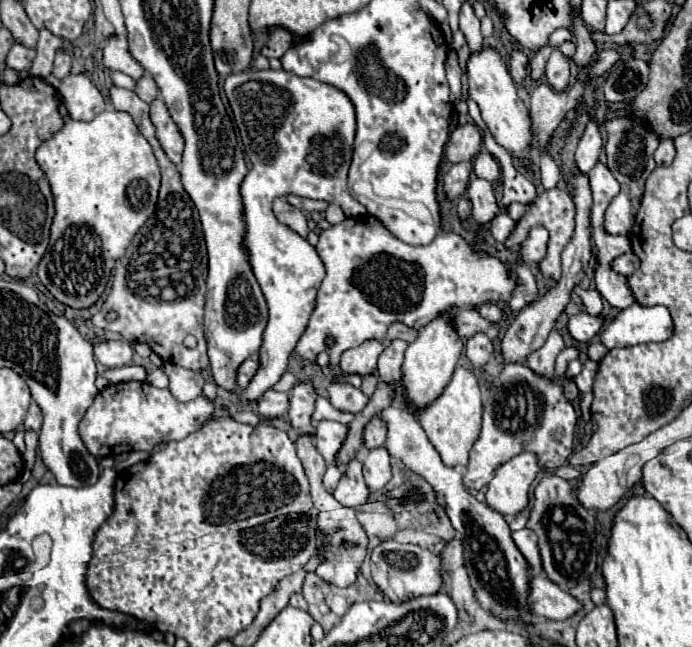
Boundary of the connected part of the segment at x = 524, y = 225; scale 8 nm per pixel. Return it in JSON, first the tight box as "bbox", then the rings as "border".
{"bbox":[504,188,574,280],"border":[[[552,188],[552,190],[542,192],[532,204],[528,204],[526,214],[524,214],[522,220],[516,224],[516,228],[512,230],[512,234],[506,238],[504,246],[506,246],[510,252],[518,254],[520,248],[522,248],[522,244],[524,244],[524,240],[528,238],[530,230],[536,228],[536,226],[544,226],[544,228],[550,232],[548,250],[546,250],[546,256],[540,260],[538,268],[540,268],[540,272],[542,272],[546,278],[560,280],[560,274],[562,274],[562,270],[560,270],[560,254],[562,254],[564,246],[568,244],[568,240],[572,238],[572,232],[574,232],[574,202],[572,202],[572,196],[570,196],[568,192],[558,190],[558,188]]]}

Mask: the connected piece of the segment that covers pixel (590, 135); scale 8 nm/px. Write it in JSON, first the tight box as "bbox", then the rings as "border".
{"bbox":[574,118,602,174],"border":[[[590,118],[586,122],[586,128],[584,128],[584,134],[578,142],[578,148],[576,148],[576,154],[574,154],[574,162],[576,162],[576,168],[584,174],[588,174],[598,158],[600,158],[600,152],[602,152],[602,134],[600,134],[600,124],[596,118]]]}

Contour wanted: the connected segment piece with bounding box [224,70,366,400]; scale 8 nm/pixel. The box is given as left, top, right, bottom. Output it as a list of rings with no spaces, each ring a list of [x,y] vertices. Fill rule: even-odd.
[[[246,70],[230,74],[224,80],[224,92],[234,112],[244,150],[252,162],[240,188],[248,228],[244,244],[270,312],[260,348],[260,370],[242,394],[246,400],[258,400],[284,374],[288,358],[314,312],[316,292],[324,278],[324,264],[316,248],[286,224],[278,222],[272,212],[272,200],[288,194],[326,200],[338,204],[346,216],[360,216],[366,208],[348,192],[346,176],[352,160],[356,120],[354,106],[344,92],[286,70]]]

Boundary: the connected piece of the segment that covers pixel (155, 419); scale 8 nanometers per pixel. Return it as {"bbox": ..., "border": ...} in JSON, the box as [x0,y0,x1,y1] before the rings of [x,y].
{"bbox":[78,382,214,458],"border":[[[122,382],[122,384],[110,384],[106,386],[96,398],[94,404],[84,414],[78,432],[88,448],[88,452],[94,458],[104,458],[104,448],[110,450],[112,456],[118,456],[122,452],[134,452],[134,450],[152,450],[156,444],[168,442],[168,440],[182,440],[184,436],[196,432],[210,416],[212,416],[214,404],[208,402],[204,396],[192,400],[192,402],[178,402],[168,388],[154,388],[148,382]]]}

